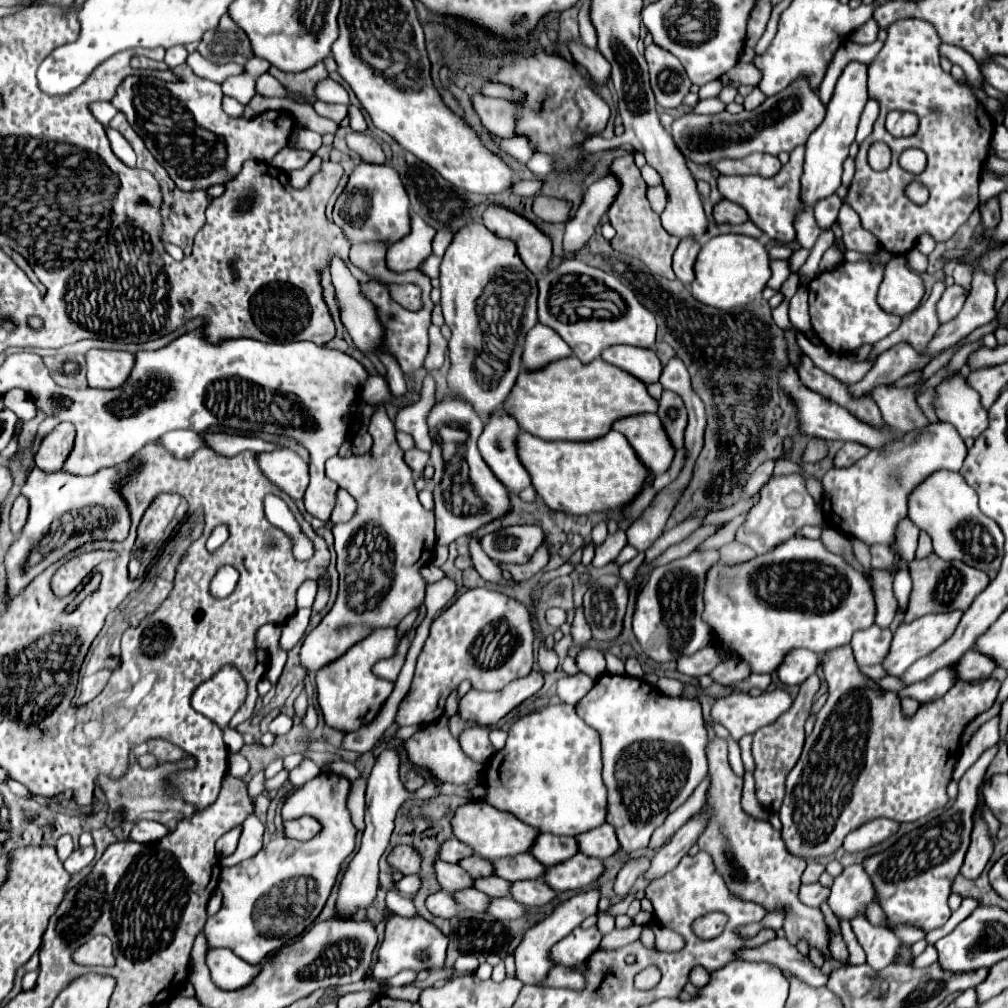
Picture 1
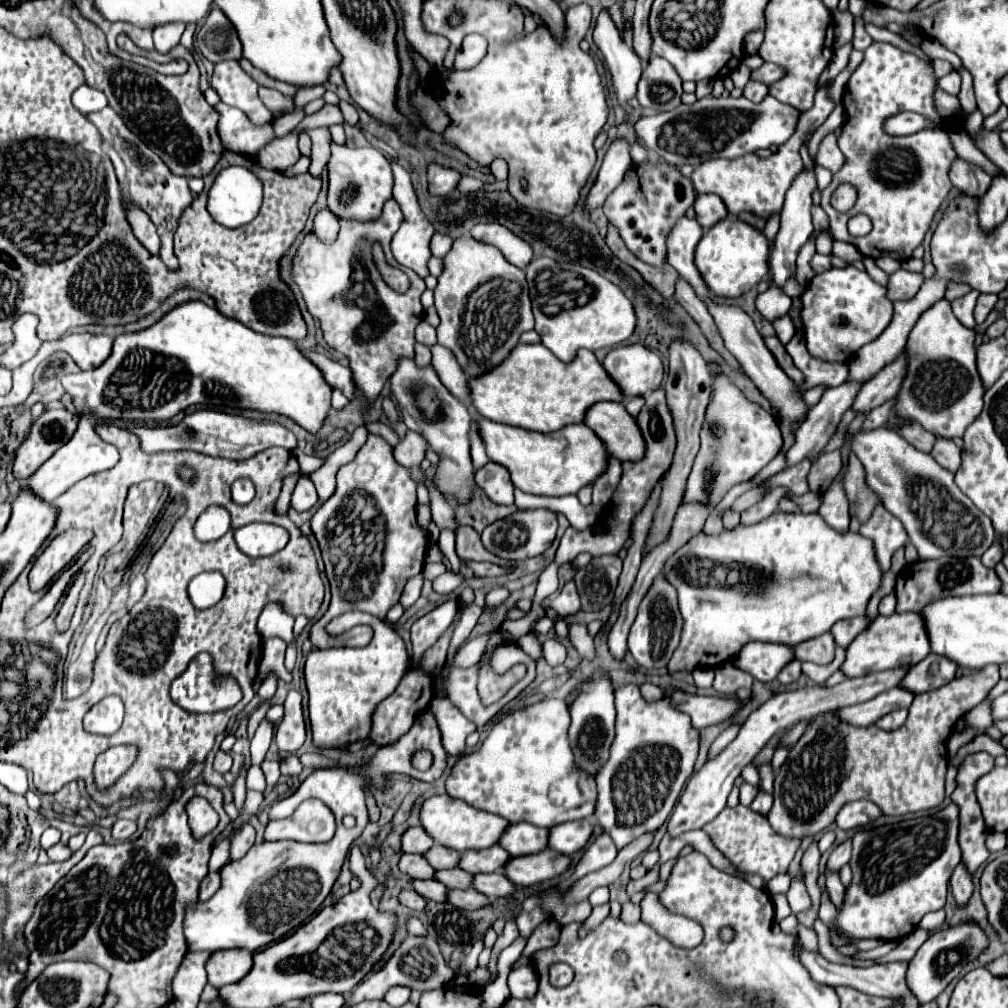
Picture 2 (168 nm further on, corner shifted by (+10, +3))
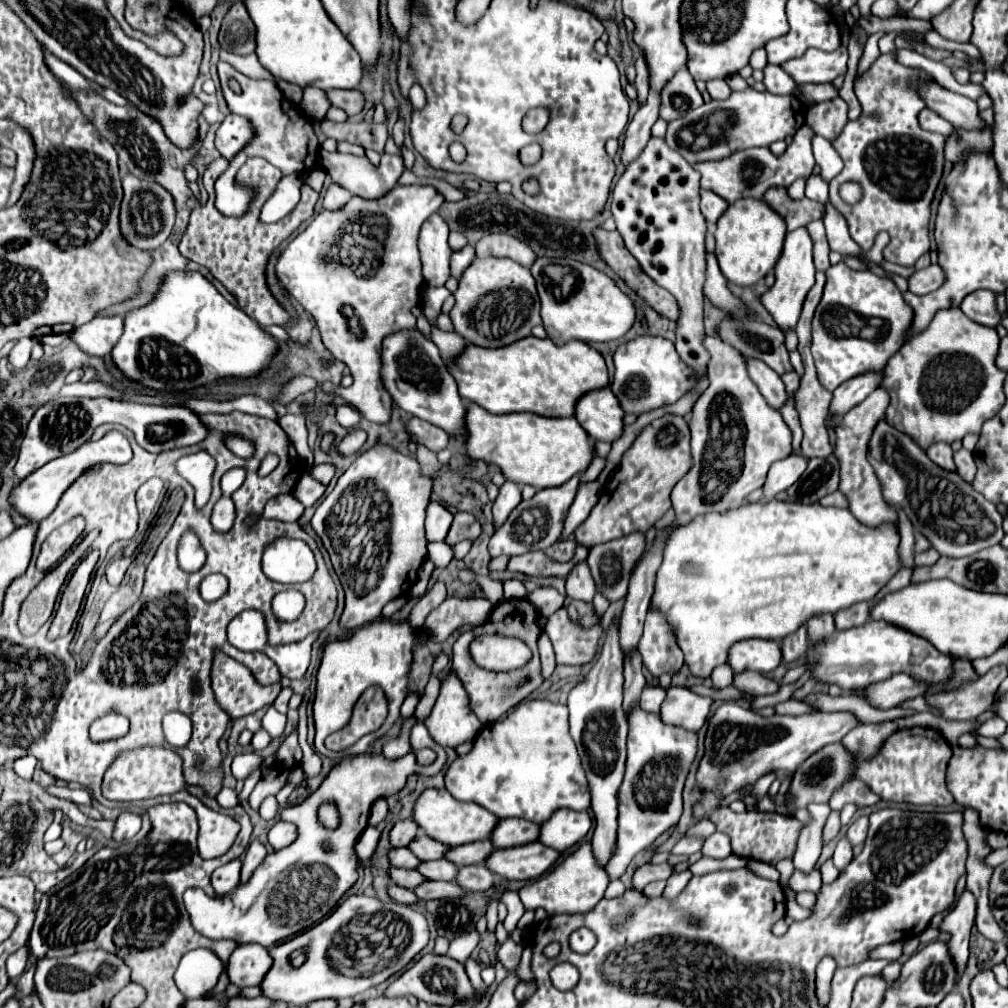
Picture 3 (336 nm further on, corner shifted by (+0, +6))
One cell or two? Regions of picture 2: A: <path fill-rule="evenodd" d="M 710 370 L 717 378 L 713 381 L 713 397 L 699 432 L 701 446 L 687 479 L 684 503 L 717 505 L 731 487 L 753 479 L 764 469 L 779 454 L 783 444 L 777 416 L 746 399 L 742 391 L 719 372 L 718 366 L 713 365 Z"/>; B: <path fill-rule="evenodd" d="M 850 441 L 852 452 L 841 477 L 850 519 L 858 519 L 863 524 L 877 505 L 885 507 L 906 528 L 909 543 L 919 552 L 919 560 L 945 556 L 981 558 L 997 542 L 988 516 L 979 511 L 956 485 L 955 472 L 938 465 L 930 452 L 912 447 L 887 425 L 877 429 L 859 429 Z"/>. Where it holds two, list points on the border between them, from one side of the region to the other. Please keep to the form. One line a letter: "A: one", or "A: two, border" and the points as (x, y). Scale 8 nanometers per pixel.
A: one
B: two, border (852, 451), (862, 463), (868, 486), (881, 500), (882, 505)

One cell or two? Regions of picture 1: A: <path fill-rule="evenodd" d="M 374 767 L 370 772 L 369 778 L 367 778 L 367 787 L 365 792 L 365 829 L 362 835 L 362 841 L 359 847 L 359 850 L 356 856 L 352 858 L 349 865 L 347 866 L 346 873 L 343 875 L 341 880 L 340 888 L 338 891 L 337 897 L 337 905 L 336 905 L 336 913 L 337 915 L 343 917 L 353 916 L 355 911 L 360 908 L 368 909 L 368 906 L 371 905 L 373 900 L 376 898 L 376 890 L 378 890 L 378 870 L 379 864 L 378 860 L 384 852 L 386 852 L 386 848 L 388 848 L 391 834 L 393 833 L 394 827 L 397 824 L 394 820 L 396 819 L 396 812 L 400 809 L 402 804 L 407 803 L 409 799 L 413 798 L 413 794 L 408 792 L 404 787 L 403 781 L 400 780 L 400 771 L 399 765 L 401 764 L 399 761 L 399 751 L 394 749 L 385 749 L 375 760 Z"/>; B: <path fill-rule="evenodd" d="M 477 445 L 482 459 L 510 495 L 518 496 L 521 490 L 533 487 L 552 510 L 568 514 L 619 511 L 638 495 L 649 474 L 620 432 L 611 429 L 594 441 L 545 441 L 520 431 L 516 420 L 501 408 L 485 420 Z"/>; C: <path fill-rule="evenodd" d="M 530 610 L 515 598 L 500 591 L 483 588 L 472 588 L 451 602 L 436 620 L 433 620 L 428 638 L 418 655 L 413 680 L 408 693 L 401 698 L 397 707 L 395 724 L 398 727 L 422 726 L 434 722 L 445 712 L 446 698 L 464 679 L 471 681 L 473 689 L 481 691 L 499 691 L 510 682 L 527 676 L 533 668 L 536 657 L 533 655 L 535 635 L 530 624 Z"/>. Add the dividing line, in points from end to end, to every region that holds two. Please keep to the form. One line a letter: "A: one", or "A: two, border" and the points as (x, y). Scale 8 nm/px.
A: one
B: two, border (520, 431), (515, 438), (515, 450), (519, 462), (529, 476), (531, 486)
C: one

